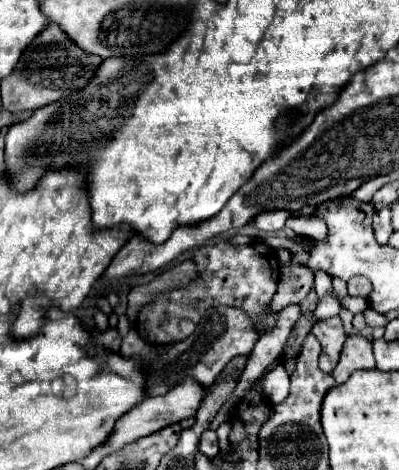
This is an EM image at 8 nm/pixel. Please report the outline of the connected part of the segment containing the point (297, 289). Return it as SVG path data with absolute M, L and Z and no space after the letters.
M293 262L281 264L281 280L277 294L271 302L271 310L279 312L289 304L299 304L313 288L313 272L307 266L295 266Z

